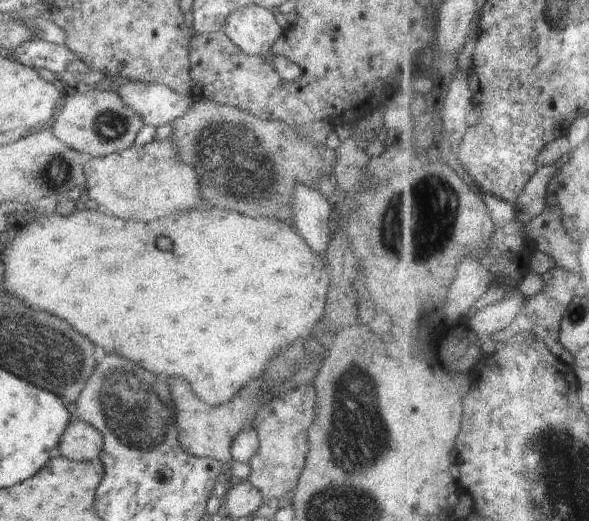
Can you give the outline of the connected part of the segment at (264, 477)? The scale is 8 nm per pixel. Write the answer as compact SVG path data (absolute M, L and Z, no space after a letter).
M314 384L292 385L282 396L268 404L261 404L254 419L254 430L258 434L259 448L250 458L251 473L247 477L250 485L258 490L264 501L281 499L298 486L305 467L308 446L308 428L314 422L316 412L316 388Z

